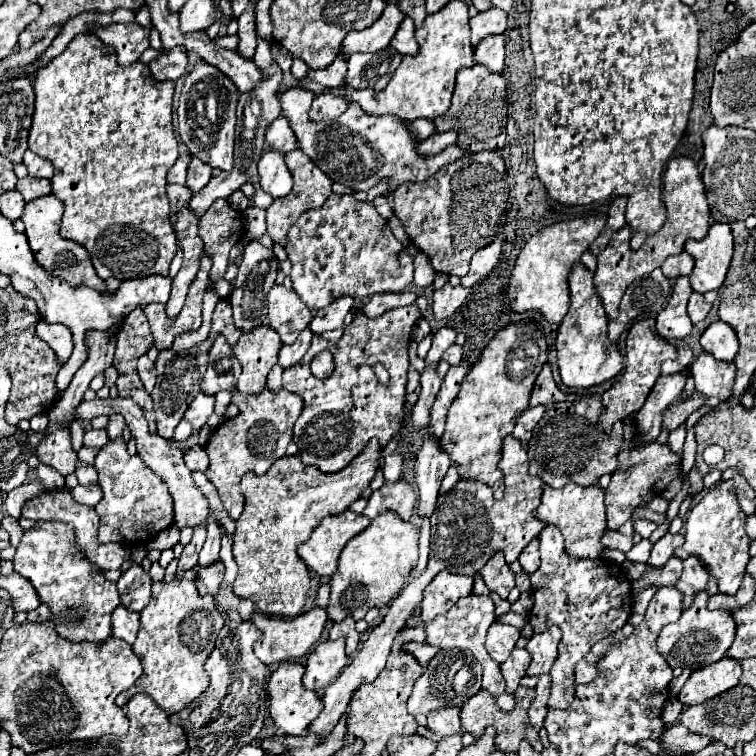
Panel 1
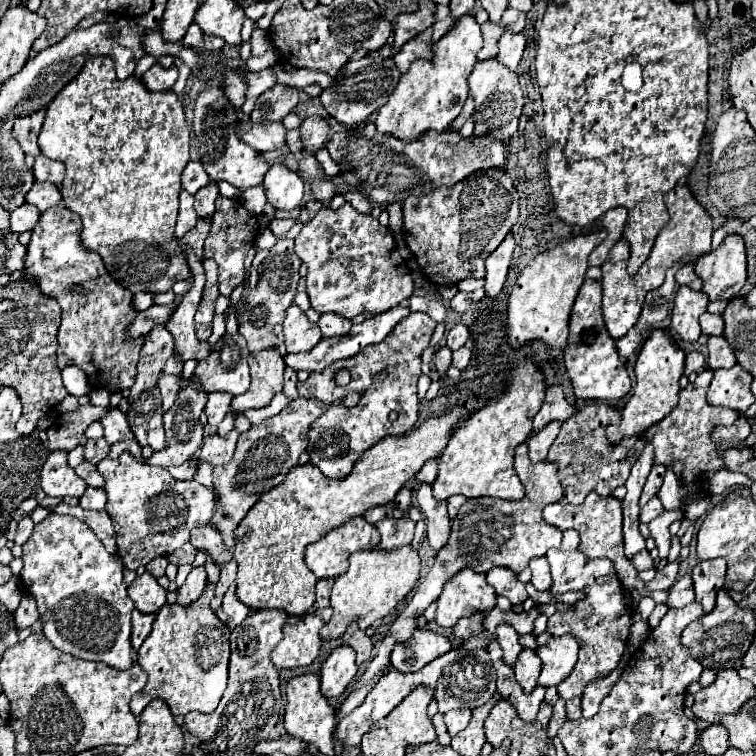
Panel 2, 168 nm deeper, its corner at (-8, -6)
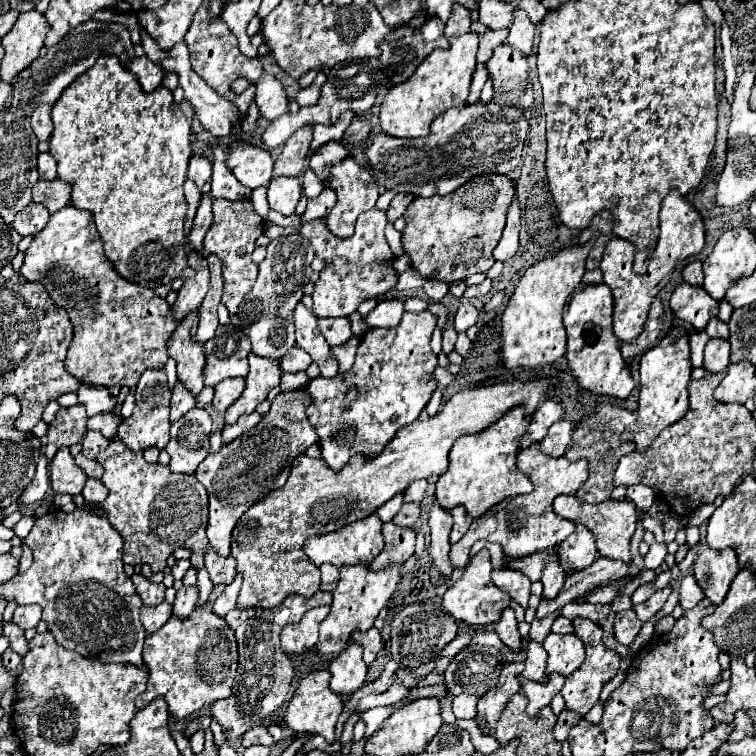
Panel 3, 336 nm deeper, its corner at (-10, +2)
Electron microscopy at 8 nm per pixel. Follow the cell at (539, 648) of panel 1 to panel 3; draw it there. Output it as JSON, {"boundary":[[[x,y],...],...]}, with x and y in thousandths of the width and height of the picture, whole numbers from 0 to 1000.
{"boundary":[[[725,839],[720,847],[720,860],[725,862],[725,892],[738,889],[754,894],[772,876],[772,852],[762,839]]]}

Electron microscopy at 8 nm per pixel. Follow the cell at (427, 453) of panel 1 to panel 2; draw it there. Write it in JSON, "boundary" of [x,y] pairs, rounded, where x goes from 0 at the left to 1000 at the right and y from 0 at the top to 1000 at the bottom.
{"boundary":[[[556,640],[553,643],[550,661],[553,661],[553,669],[561,680],[563,714],[569,717],[569,725],[574,730],[579,730],[595,709],[595,683],[590,677],[590,664],[574,659],[569,640]]]}

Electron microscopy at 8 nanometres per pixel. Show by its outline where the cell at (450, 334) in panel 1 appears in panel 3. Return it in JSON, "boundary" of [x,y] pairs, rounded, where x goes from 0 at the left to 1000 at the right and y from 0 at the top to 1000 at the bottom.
{"boundary":[[[614,399],[614,402],[608,402],[608,407],[603,413],[601,434],[603,434],[603,439],[616,439],[622,431],[630,429],[630,423],[632,423],[632,410],[624,402]]]}

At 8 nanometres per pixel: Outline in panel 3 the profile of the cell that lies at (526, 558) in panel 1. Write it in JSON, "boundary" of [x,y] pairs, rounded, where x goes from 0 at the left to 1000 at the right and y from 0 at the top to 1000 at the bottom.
{"boundary":[[[728,743],[728,746],[722,749],[720,759],[717,759],[717,772],[720,772],[720,786],[717,786],[717,791],[722,791],[722,794],[735,791],[735,788],[741,786],[743,775],[746,775],[746,767],[749,767],[749,762],[746,762],[743,751],[741,751],[735,743]]]}

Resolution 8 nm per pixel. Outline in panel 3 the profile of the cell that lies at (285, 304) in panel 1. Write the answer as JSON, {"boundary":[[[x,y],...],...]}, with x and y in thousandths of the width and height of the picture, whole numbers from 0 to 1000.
{"boundary":[[[399,399],[389,410],[389,429],[392,455],[413,471],[413,476],[423,484],[429,500],[442,500],[447,495],[447,476],[442,474],[431,447],[421,437],[421,421]]]}

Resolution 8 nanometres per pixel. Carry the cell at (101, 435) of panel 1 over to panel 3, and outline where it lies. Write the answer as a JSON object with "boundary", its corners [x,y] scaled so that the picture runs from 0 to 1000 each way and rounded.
{"boundary":[[[116,571],[108,582],[108,601],[119,608],[124,608],[130,603],[132,595],[138,595],[146,587],[146,582],[140,582],[132,571]]]}

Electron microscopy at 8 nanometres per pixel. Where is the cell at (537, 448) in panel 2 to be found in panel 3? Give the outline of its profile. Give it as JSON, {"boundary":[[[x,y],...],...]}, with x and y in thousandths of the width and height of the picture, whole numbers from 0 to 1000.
{"boundary":[[[751,556],[735,558],[735,561],[725,569],[725,574],[722,574],[720,585],[714,587],[714,593],[720,593],[720,598],[722,598],[722,601],[730,601],[730,603],[746,603],[751,587],[754,587],[754,582],[757,582],[759,566],[762,566],[762,561],[757,561],[757,558],[751,558]]]}

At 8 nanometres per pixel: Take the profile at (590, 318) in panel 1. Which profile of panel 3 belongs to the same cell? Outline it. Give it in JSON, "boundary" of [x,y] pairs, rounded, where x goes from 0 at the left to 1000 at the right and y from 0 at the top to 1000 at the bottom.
{"boundary":[[[802,376],[770,378],[754,397],[754,410],[746,415],[751,439],[751,484],[765,508],[786,521],[828,526],[839,516],[839,503],[820,468],[820,450],[810,439],[810,386]]]}

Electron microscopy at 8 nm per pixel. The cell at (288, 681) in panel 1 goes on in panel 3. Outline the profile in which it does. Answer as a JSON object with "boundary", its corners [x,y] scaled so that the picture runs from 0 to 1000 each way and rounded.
{"boundary":[[[418,886],[413,892],[407,892],[405,897],[397,899],[394,913],[389,915],[389,923],[384,926],[381,937],[378,937],[378,960],[384,966],[389,966],[392,971],[423,971],[431,976],[431,981],[442,981],[444,979],[444,955],[447,947],[452,944],[455,929],[447,918],[439,918],[437,913],[437,889],[434,886]]]}

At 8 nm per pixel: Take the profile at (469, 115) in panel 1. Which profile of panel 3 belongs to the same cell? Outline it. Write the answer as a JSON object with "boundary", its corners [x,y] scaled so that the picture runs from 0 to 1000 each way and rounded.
{"boundary":[[[664,58],[653,66],[643,90],[653,106],[653,135],[688,143],[704,140],[706,119],[698,101],[698,79],[690,69]]]}

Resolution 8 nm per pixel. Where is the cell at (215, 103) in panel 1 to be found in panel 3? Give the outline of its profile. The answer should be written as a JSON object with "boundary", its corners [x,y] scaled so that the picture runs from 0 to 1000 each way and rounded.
{"boundary":[[[307,190],[299,217],[307,225],[307,230],[315,235],[315,241],[328,249],[357,243],[362,212],[357,201],[349,198],[349,193]]]}

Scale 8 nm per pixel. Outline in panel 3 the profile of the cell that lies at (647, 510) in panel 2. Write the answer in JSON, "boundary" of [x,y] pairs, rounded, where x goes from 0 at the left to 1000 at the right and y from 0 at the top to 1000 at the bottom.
{"boundary":[[[833,643],[828,648],[828,659],[836,661],[844,669],[844,675],[854,677],[865,667],[865,648],[857,643]]]}

